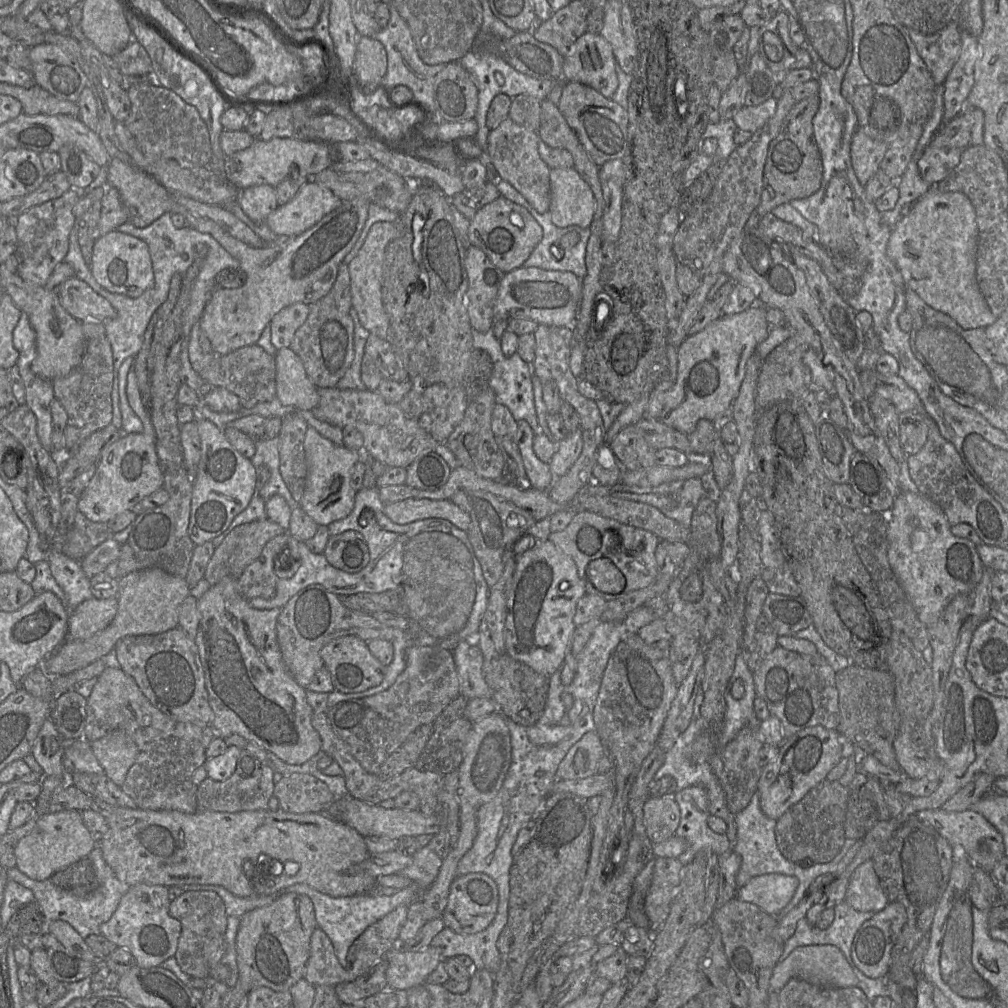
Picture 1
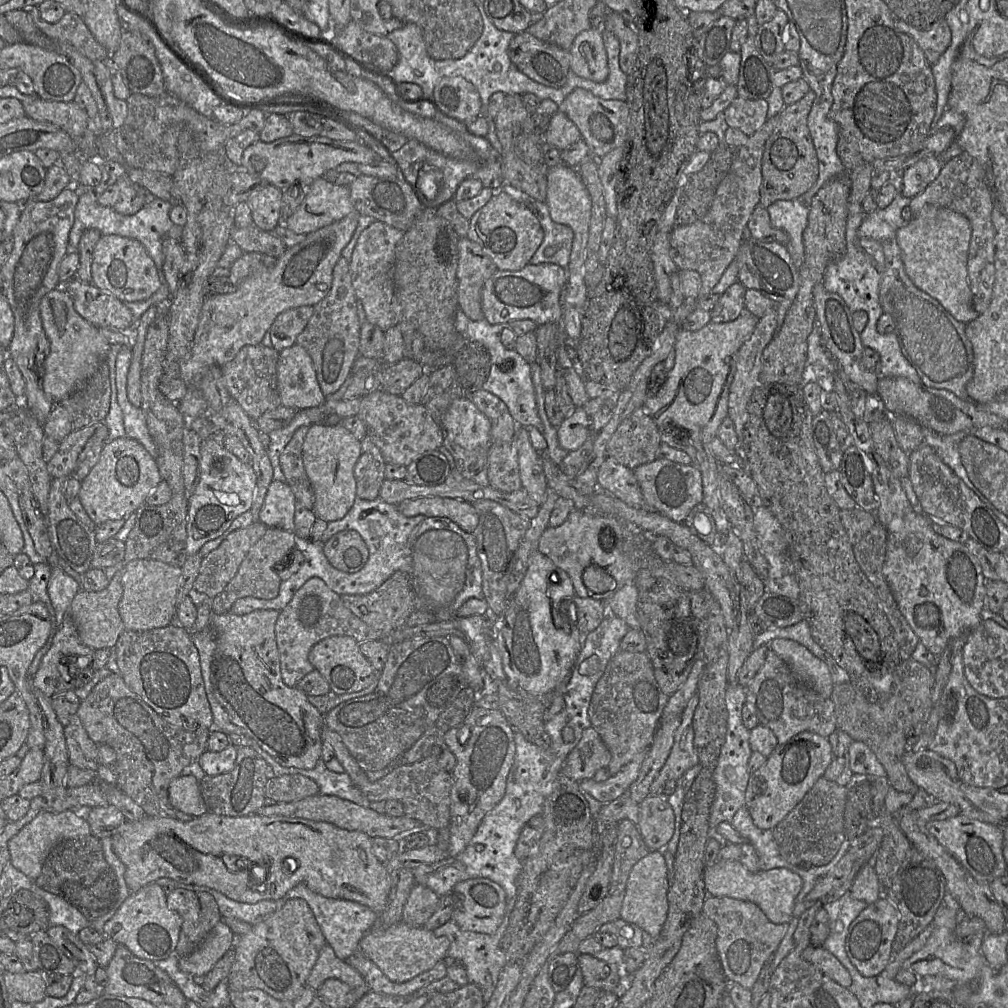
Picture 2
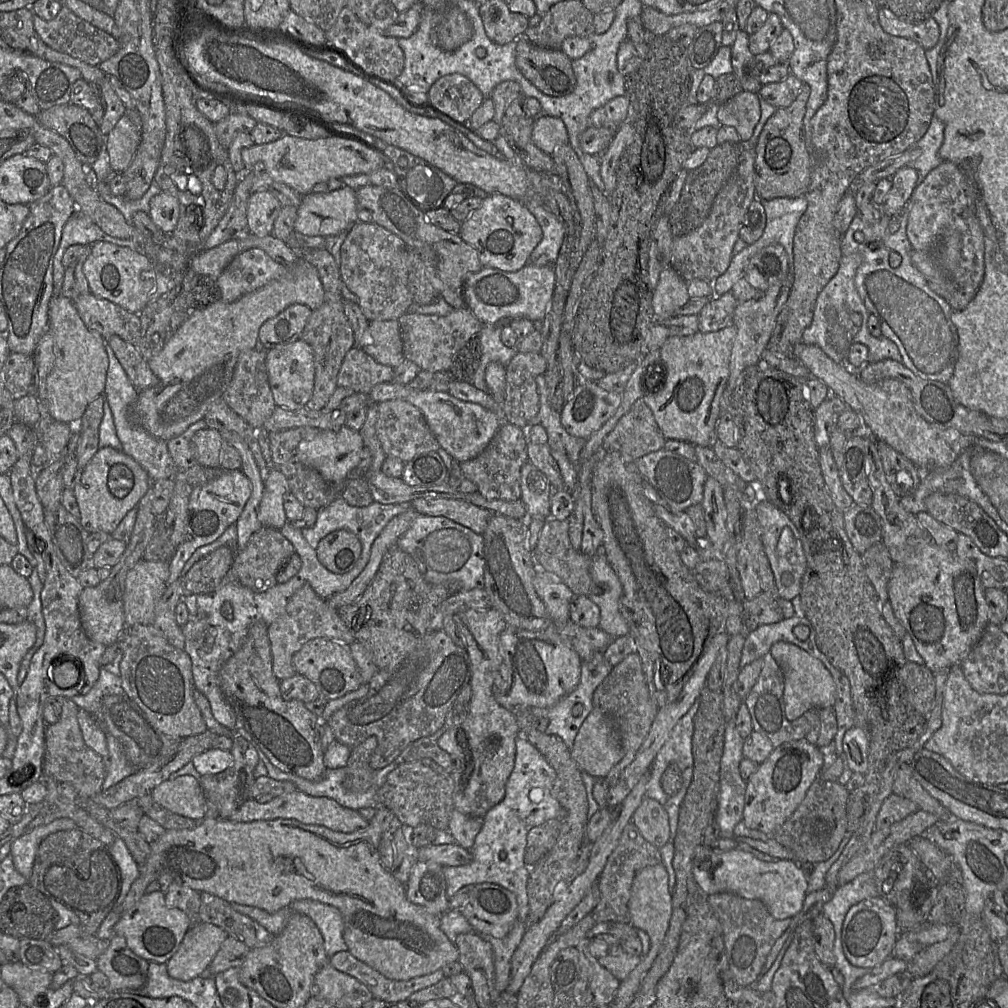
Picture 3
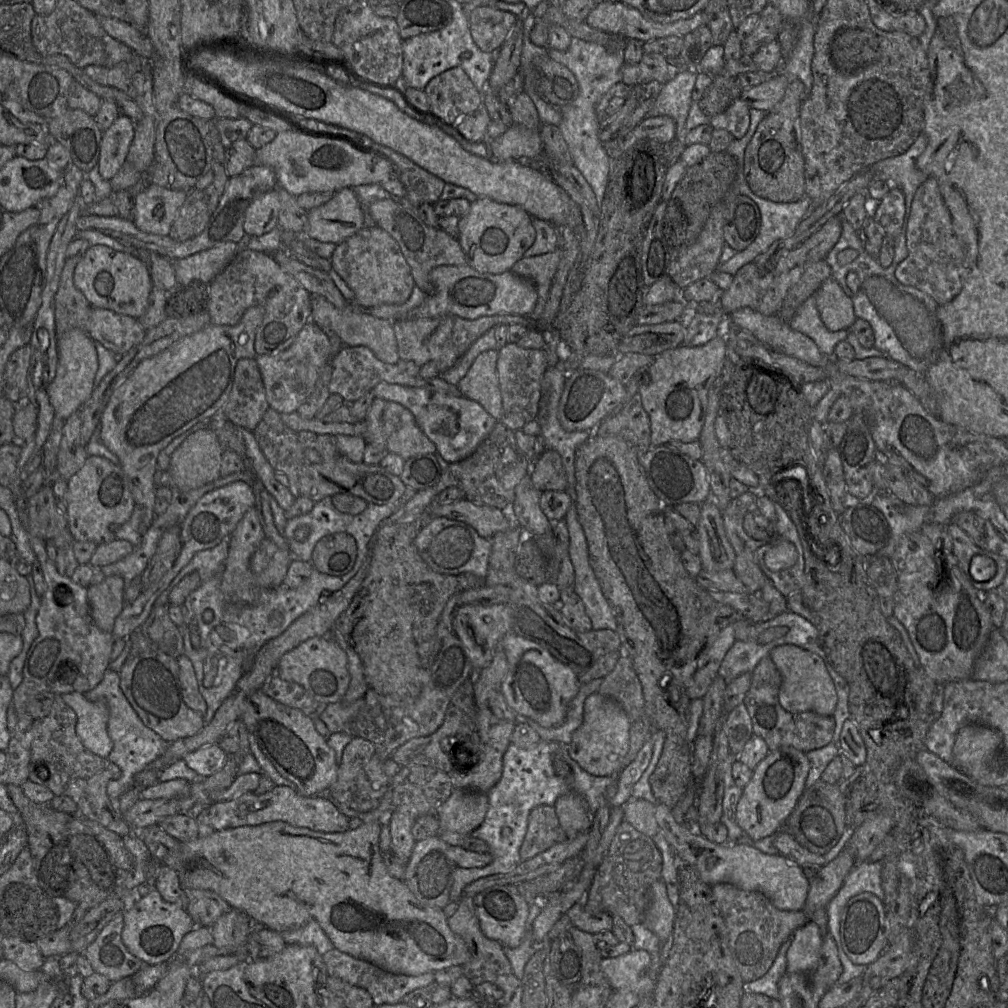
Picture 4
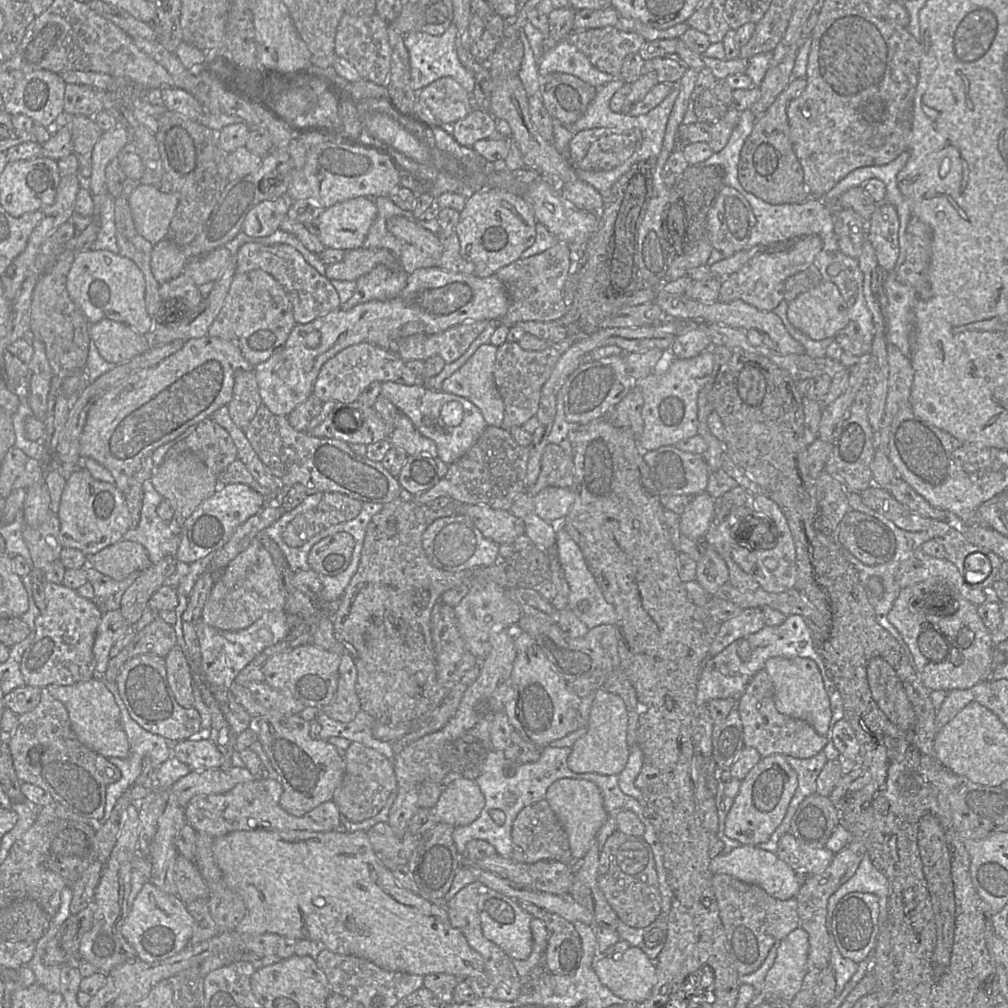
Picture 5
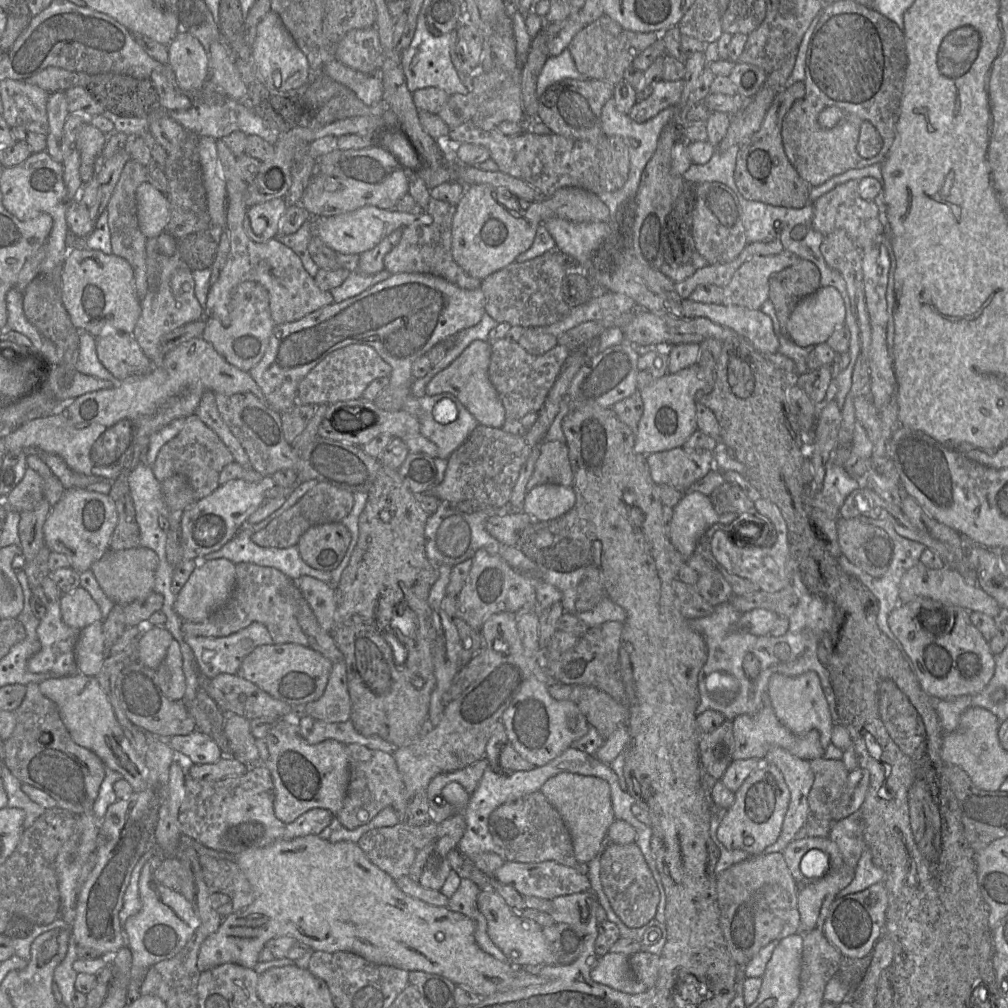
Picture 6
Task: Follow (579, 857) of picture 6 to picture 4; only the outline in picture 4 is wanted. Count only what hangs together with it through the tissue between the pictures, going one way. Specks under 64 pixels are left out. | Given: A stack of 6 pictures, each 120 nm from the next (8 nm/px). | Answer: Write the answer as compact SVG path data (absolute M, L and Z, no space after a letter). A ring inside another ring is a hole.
M575 792L564 794L556 800L554 809L567 839L573 839L580 832L589 831L592 815L585 800Z

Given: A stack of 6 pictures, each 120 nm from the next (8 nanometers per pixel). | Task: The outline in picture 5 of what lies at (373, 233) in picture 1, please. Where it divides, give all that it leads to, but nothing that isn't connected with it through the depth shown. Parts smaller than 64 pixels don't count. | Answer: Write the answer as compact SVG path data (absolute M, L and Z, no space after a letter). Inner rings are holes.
M364 248L348 250L342 261L326 266L325 276L329 280L356 281L378 265L398 269L397 259L384 248Z

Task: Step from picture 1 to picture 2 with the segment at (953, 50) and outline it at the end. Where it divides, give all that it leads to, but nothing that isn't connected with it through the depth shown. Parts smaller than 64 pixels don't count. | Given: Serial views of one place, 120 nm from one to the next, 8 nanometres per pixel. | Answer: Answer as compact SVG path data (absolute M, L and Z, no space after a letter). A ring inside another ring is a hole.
M895 18L895 27L909 35L924 53L930 66L947 50L951 43L951 31L946 21L939 21L927 30L919 30Z

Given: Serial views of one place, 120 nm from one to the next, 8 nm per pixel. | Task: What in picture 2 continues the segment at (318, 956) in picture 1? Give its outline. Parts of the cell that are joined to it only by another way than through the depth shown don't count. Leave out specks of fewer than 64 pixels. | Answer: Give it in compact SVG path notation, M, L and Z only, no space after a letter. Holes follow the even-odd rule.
M326 943L307 978L307 986L318 990L323 982L330 978L338 979L352 988L367 985L360 973L346 961L339 959L333 948Z

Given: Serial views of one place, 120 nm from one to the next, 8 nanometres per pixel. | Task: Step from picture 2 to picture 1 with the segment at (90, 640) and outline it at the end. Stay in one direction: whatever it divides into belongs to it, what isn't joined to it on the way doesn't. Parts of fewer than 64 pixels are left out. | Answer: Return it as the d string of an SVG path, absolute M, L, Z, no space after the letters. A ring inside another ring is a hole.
M118 596L98 599L92 597L69 610L66 640L86 640L105 629L117 613Z

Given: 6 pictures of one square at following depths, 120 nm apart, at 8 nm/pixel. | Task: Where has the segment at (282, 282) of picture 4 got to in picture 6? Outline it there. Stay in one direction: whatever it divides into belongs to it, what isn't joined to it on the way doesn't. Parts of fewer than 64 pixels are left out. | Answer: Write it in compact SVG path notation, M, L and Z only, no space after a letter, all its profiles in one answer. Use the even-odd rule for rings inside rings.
M244 281L231 293L229 303L231 323L223 326L216 318L208 318L202 338L212 344L227 362L243 371L250 371L264 356L276 324L270 312L267 289L256 281Z

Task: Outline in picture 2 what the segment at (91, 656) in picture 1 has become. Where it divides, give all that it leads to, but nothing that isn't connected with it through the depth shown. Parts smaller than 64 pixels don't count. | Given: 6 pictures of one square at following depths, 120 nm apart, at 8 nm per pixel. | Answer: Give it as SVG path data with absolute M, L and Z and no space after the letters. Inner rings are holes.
M138 559L123 564L123 594L118 612L127 631L146 631L176 622L177 591L181 568L157 560Z

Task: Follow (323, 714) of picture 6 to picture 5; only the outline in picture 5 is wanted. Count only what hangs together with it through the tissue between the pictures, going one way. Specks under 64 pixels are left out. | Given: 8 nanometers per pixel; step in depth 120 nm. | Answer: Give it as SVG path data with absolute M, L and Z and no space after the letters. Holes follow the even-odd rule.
M348 653L341 656L339 665L338 686L333 699L323 708L330 718L347 723L351 722L361 711L361 703L356 692L357 669Z

